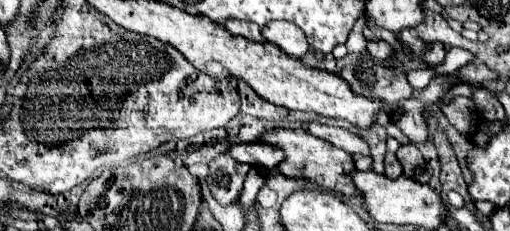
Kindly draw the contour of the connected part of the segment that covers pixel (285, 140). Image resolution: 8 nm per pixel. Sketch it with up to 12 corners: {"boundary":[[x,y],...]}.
{"boundary":[[269,129],[279,173],[357,195],[353,159],[303,129]]}

